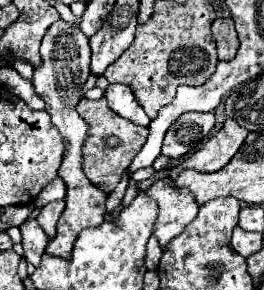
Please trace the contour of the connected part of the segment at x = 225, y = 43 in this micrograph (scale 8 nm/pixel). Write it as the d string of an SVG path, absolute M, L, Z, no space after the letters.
M219 18L213 22L211 30L213 30L213 36L217 40L219 62L231 60L239 48L239 38L237 38L237 32L233 28L233 20L231 18Z

